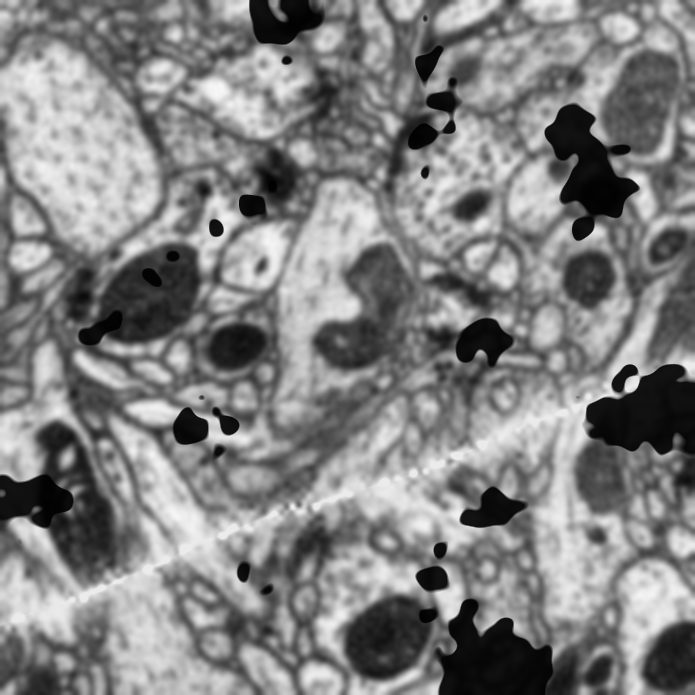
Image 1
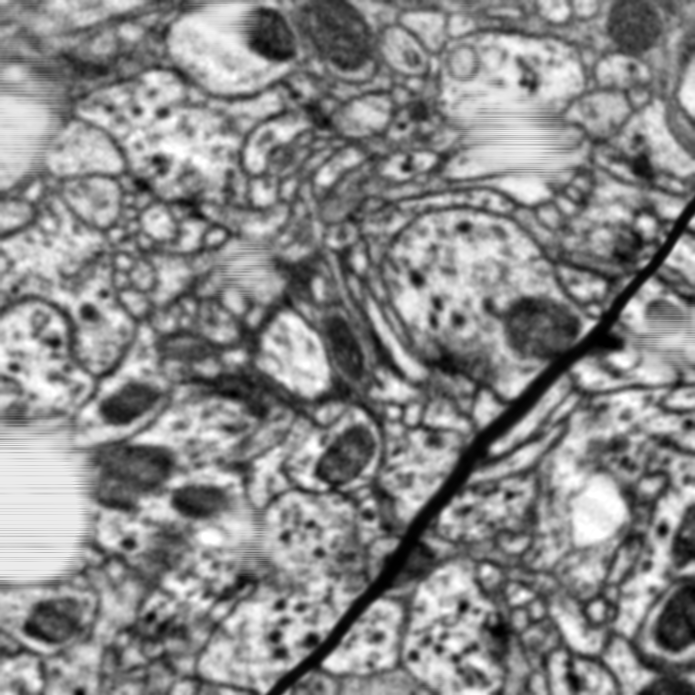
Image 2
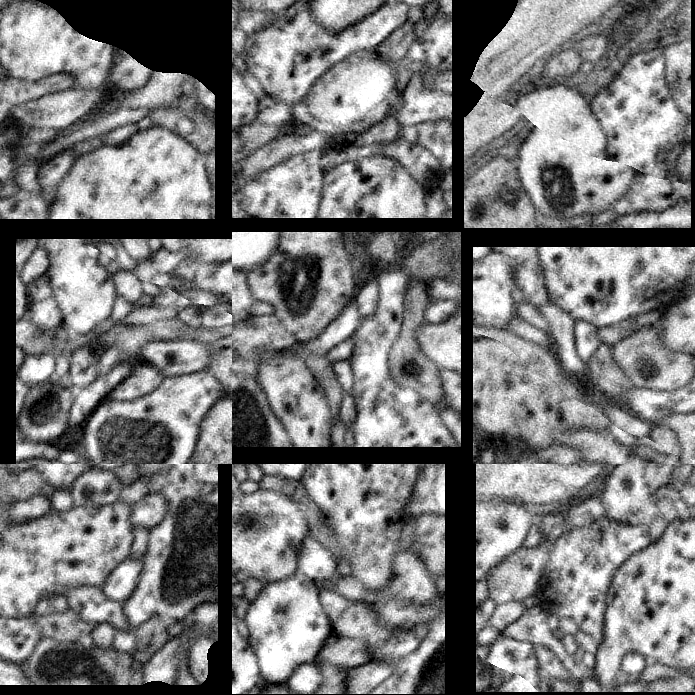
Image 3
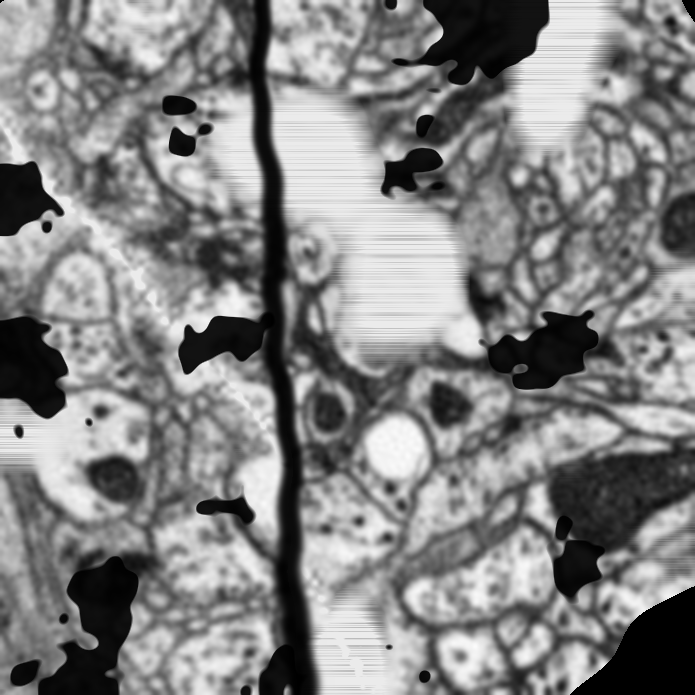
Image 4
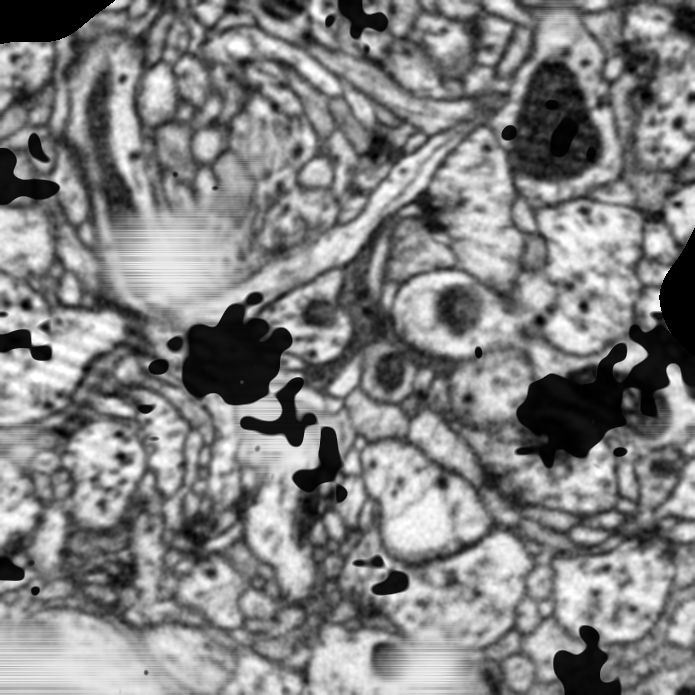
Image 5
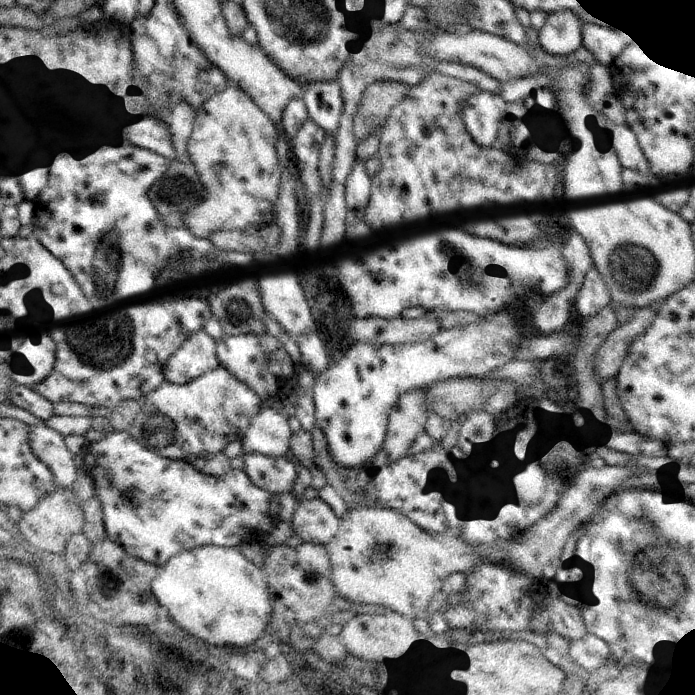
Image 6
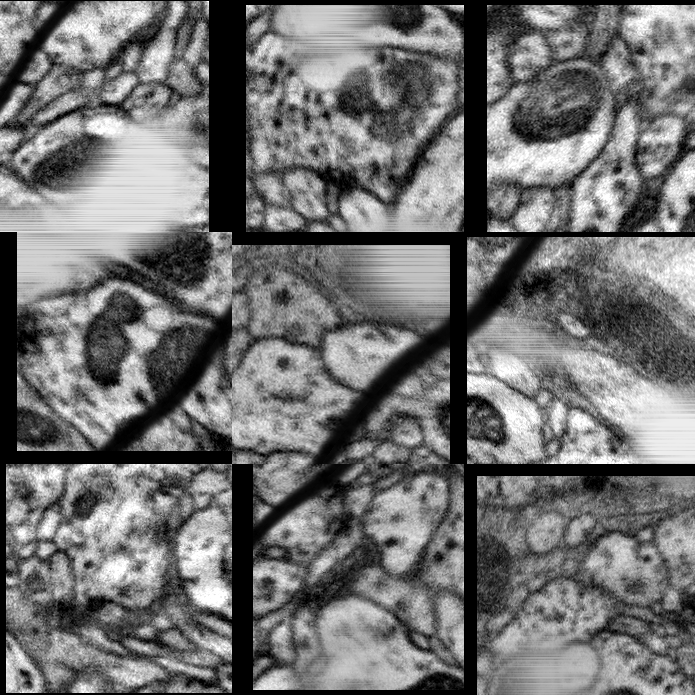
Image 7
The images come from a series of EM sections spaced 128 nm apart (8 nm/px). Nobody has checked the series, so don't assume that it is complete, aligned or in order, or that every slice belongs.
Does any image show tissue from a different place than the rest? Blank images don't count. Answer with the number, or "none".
1

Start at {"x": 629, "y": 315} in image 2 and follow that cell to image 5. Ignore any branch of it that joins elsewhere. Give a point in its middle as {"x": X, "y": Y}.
{"x": 655, "y": 305}

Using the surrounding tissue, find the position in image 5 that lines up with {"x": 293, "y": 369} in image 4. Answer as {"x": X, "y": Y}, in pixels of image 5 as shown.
{"x": 338, "y": 403}

